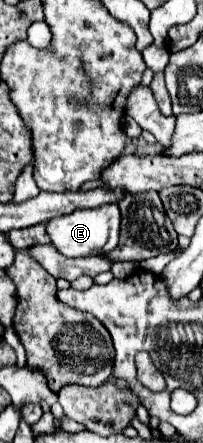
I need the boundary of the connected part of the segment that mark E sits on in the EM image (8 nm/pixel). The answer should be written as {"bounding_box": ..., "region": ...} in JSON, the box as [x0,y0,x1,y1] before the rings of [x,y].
{"bounding_box":[46,204,120,258],"region":[[[102,204],[96,208],[78,208],[70,214],[56,216],[48,220],[46,226],[52,244],[68,258],[82,258],[82,256],[96,256],[104,254],[106,244],[110,242],[116,246],[118,242],[118,230],[120,230],[120,210],[116,204]]]}

